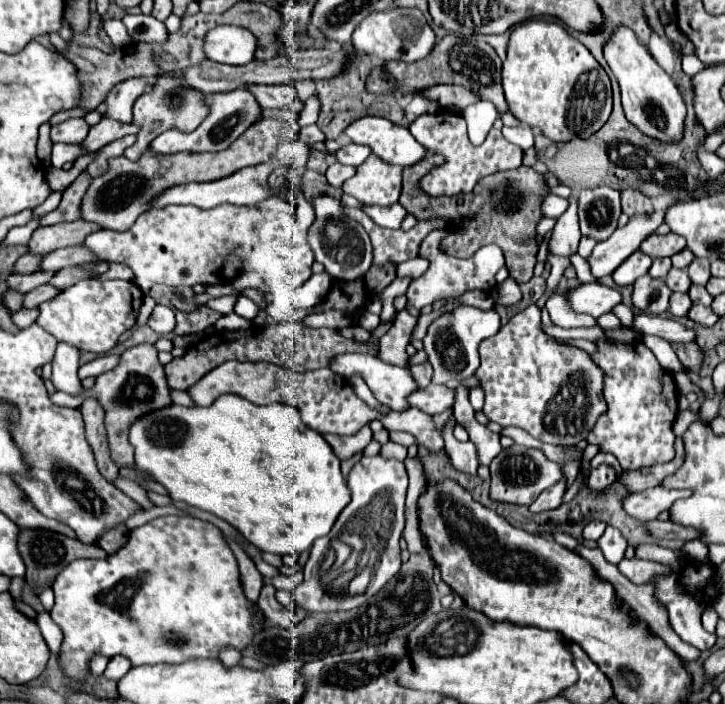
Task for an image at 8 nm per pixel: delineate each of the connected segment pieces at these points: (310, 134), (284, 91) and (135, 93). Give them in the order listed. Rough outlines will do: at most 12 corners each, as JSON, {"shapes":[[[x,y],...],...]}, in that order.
{"shapes":[[[316,124],[302,127],[299,140],[321,143],[325,135]],[[251,85],[263,109],[303,111],[293,85]],[[145,79],[117,83],[105,97],[105,117],[131,123],[135,99]]]}

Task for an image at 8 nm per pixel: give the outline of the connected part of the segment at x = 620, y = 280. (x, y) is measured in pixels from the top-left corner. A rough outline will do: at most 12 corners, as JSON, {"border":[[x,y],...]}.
{"border":[[637,251],[611,277],[631,285],[649,271],[653,259]]}

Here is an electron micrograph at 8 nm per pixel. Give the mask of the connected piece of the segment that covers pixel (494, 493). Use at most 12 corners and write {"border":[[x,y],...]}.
{"border":[[523,445],[491,461],[499,503],[529,507],[563,479],[543,451]]}

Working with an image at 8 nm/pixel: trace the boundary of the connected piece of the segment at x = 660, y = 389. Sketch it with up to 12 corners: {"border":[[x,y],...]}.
{"border":[[601,339],[607,411],[585,441],[625,471],[675,455],[677,385],[651,349]]}

